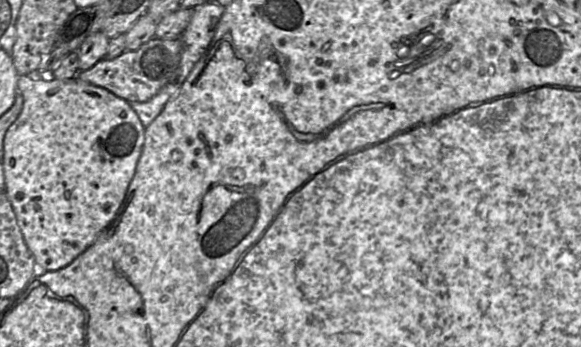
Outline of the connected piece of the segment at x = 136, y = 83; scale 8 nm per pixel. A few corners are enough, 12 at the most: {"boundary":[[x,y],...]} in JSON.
{"boundary":[[154,37],[76,77],[146,102],[176,72],[180,38]]}

